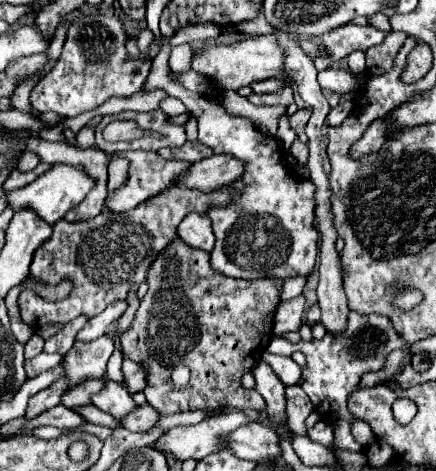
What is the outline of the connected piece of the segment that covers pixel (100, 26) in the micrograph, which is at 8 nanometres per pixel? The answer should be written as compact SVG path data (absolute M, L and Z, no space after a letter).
M92 12L74 20L66 32L66 42L58 62L30 94L32 108L72 118L98 108L110 96L132 96L140 92L152 61L132 60L126 52L128 38L124 22L106 12Z

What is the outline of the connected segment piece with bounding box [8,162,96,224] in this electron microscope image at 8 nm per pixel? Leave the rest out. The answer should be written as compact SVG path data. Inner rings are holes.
M52 164L50 170L46 170L42 176L38 176L32 184L12 190L8 194L8 204L18 210L22 206L32 208L44 222L54 224L56 220L60 220L68 210L72 210L74 206L78 206L82 202L82 198L86 198L86 194L96 186L96 180L82 168L82 166L70 166L70 164Z

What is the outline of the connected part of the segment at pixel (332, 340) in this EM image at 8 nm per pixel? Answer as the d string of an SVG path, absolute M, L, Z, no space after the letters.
M350 310L346 330L340 332L340 336L332 336L330 332L326 332L322 340L298 343L291 343L283 337L274 337L267 351L283 356L291 356L296 351L306 354L308 364L302 368L302 378L304 378L302 388L310 396L314 410L322 414L322 420L332 424L334 446L350 452L364 452L366 446L352 436L354 416L352 412L348 412L348 396L354 390L358 390L362 374L384 370L388 354L406 348L408 344L404 344L404 338L392 328L388 316L358 316L358 312Z

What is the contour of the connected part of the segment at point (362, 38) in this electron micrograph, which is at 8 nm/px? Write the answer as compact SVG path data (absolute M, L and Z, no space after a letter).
M346 24L342 28L336 28L320 38L316 38L316 42L320 46L326 48L328 58L320 58L316 60L316 68L324 70L328 68L332 62L338 62L340 58L346 58L348 54L356 52L356 50L368 50L370 46L376 46L380 42L384 42L388 34L374 28L374 26L358 26L358 24Z

